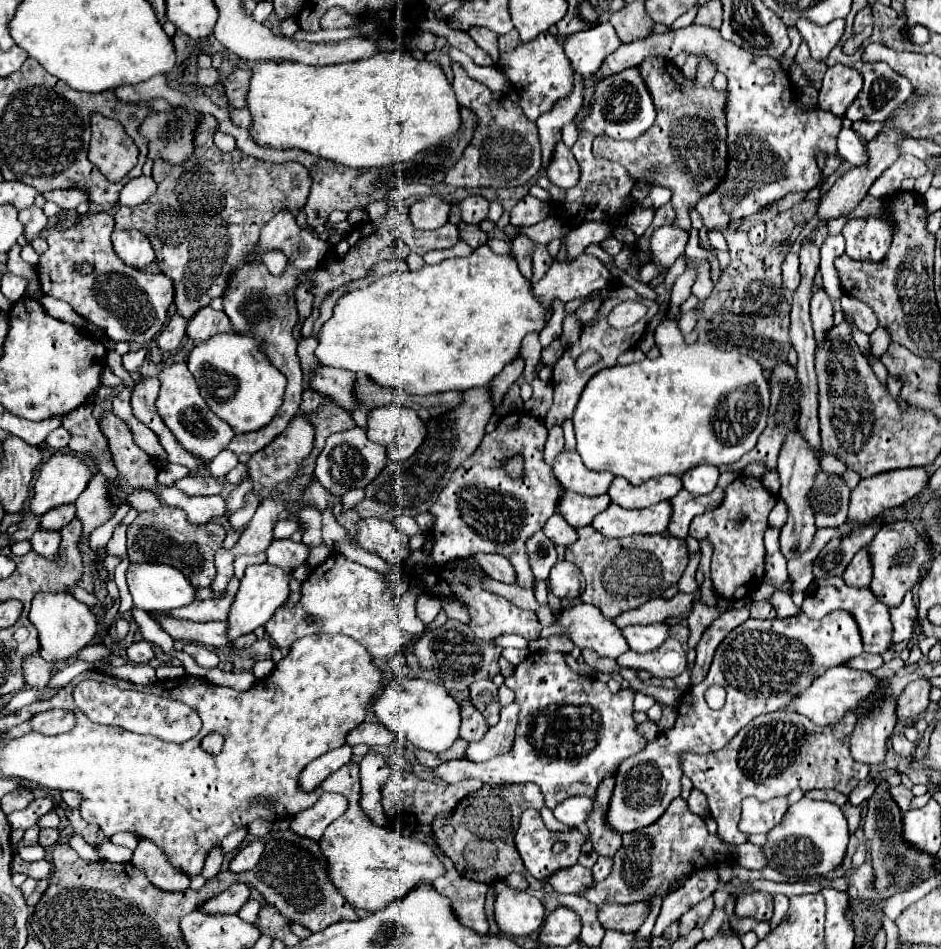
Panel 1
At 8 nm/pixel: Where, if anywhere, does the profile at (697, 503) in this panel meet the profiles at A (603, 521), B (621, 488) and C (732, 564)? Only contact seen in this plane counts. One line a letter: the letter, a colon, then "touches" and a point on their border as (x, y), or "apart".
A: touches (670, 515)
B: touches (675, 494)
C: touches (706, 510)

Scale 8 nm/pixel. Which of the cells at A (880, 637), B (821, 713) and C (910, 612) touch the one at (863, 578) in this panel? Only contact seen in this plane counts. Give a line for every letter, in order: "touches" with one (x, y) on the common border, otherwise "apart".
A: touches (852, 585)
B: apart
C: apart

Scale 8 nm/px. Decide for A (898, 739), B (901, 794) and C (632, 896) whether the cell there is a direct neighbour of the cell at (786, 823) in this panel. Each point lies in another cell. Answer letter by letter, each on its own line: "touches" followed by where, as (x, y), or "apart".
A: apart
B: apart
C: touches (764, 856)

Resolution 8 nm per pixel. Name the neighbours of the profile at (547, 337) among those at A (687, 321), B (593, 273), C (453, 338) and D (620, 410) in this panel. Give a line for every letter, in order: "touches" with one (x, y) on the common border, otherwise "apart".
A: apart
B: touches (558, 300)
C: touches (545, 325)
D: apart

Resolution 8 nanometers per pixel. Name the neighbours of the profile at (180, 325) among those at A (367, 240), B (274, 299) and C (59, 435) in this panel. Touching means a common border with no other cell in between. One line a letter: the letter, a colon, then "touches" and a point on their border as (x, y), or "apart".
A: apart
B: apart
C: apart

